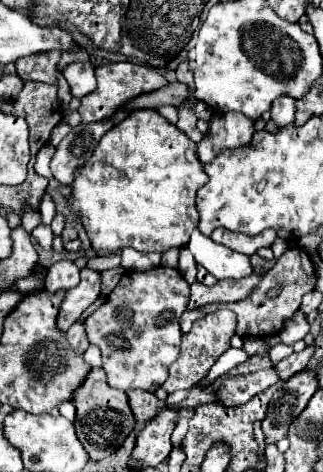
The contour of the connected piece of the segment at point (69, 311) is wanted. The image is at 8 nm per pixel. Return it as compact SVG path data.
M82 269L78 287L66 291L64 301L60 303L60 311L56 317L56 327L66 331L78 317L100 297L100 273L92 269Z

